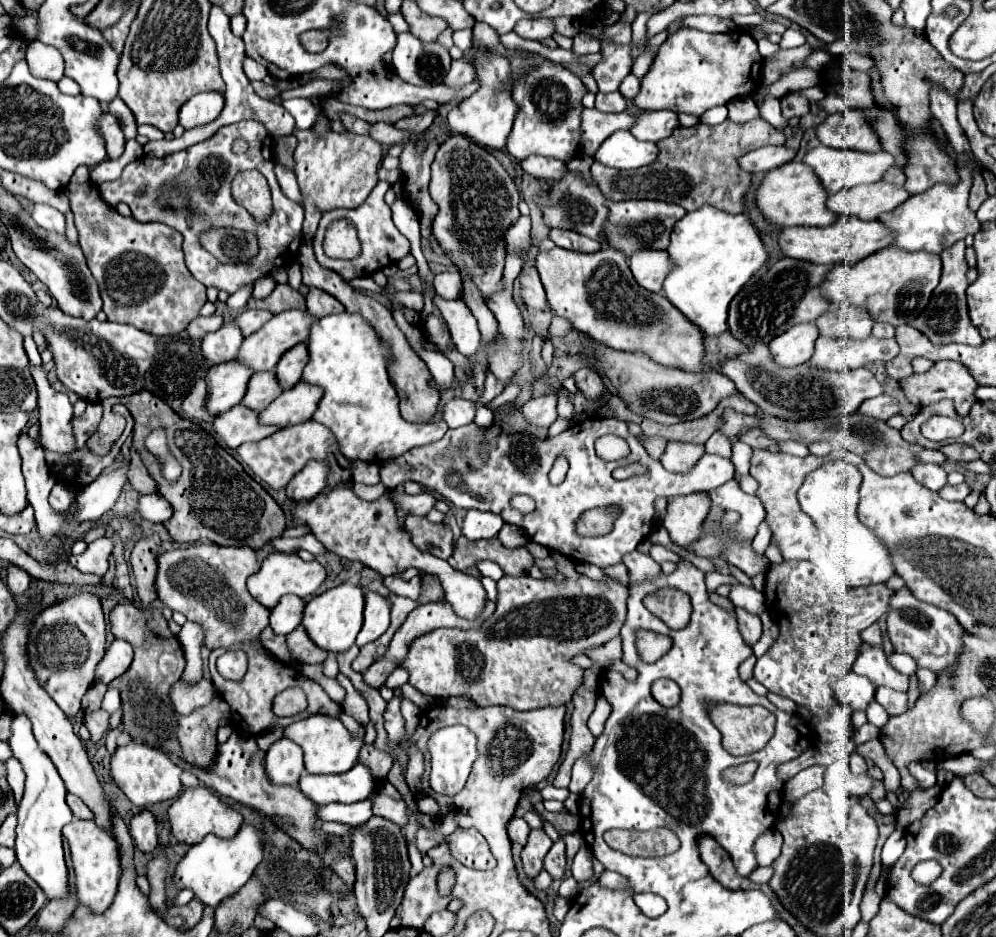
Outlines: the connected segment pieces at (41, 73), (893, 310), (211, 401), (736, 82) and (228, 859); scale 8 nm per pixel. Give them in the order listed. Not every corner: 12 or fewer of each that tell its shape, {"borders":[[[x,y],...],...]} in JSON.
{"borders":[[[34,41],[26,61],[38,79],[60,81],[64,61],[52,45]],[[884,247],[836,265],[820,291],[910,325],[940,281],[926,251]],[[238,361],[206,375],[206,411],[216,417],[238,405],[252,369]],[[682,27],[642,77],[638,111],[700,117],[752,95],[746,31]],[[260,831],[192,845],[172,875],[216,907],[262,861]]]}

